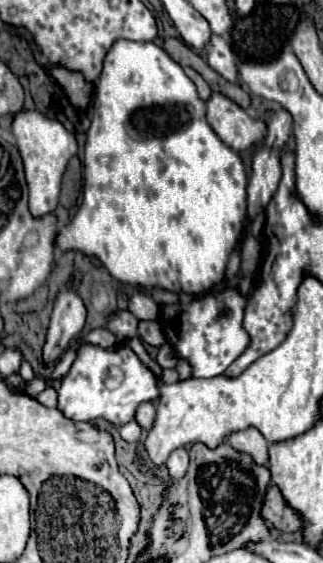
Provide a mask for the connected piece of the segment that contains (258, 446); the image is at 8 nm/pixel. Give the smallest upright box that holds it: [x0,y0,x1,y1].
[227,428,267,464]

